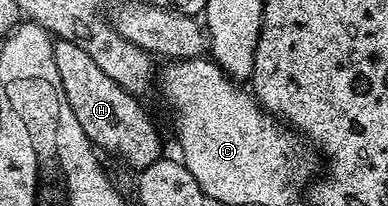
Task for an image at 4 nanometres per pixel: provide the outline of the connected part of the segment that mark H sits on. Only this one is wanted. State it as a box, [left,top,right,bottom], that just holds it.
[53,40,162,171]

